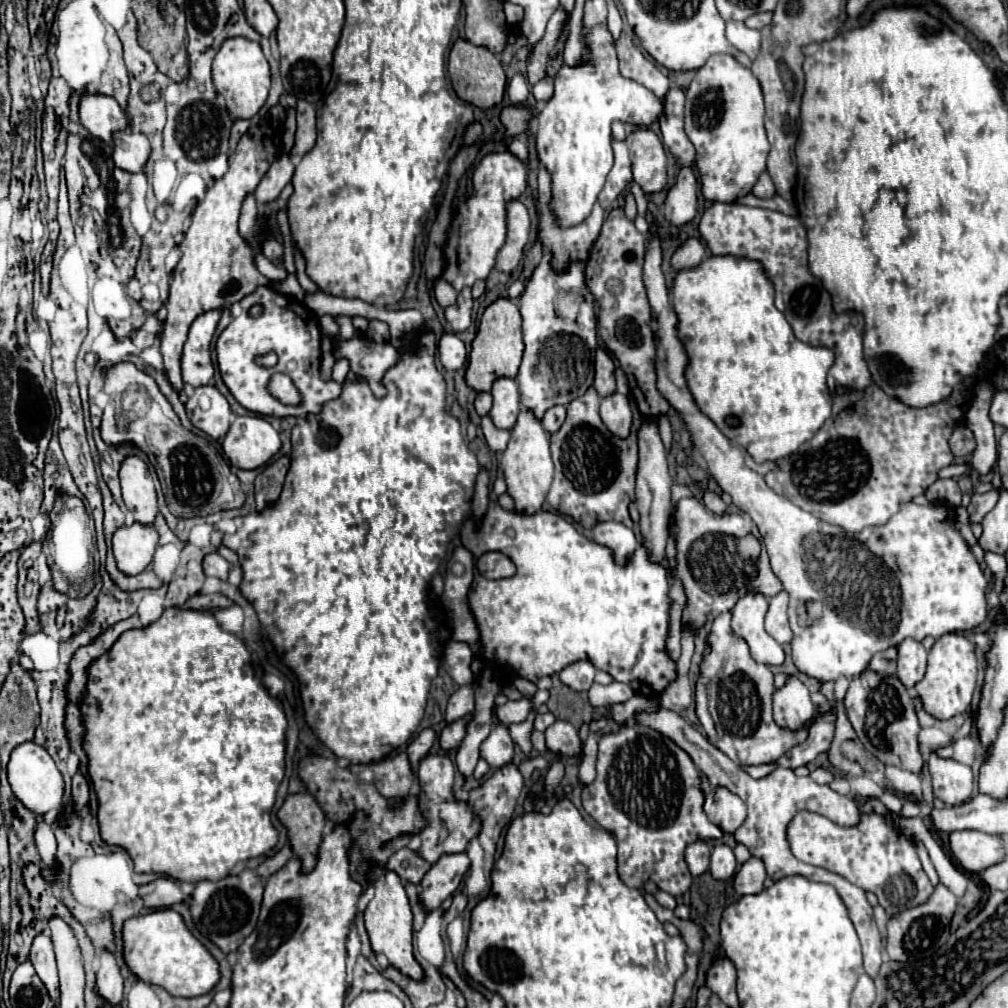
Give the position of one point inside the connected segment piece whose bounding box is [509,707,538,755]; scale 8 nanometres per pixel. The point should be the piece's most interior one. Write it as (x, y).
(520, 733)

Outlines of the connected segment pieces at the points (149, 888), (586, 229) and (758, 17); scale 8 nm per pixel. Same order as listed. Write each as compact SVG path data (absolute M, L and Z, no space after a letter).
M166 877L140 885L140 897L144 901L144 907L150 907L150 909L164 909L164 907L170 907L170 905L186 899L186 895L182 895L178 883L174 883L172 879L166 879Z
M542 167L538 171L538 197L536 197L536 213L538 213L538 239L542 243L542 249L548 251L552 255L550 259L550 265L554 265L554 273L562 273L570 267L572 261L586 261L588 259L588 251L590 247L594 245L598 233L600 233L600 227L602 227L602 217L604 217L604 211L602 209L596 209L584 223L576 225L576 227L570 227L570 229L562 229L554 217L552 217L552 211L550 211L550 173Z
M768 11L768 13L756 13L756 15L748 17L744 23L746 23L748 27L754 27L754 29L762 29L762 27L770 25L770 21L772 21L772 13Z

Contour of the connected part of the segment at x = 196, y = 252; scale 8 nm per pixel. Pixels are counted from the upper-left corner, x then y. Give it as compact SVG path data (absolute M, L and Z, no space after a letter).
M256 123L244 133L240 139L236 153L230 159L228 173L214 181L214 185L206 191L204 203L192 213L190 229L184 235L180 245L182 257L174 269L174 281L170 283L170 295L166 301L168 315L164 319L164 327L160 333L160 351L164 357L164 371L170 385L180 391L184 387L182 373L180 373L180 359L182 359L182 345L186 341L188 329L192 321L210 309L228 309L232 303L240 301L244 295L252 293L260 285L268 285L268 279L258 273L254 267L254 251L252 247L238 235L238 217L240 205L246 193L254 191L264 173L268 171L270 163L278 157L280 147L280 129L272 127L270 123Z

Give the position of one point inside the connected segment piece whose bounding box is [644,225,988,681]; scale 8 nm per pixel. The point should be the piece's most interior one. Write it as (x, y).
(851, 594)

